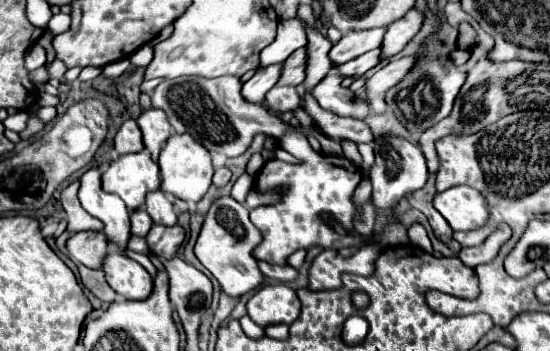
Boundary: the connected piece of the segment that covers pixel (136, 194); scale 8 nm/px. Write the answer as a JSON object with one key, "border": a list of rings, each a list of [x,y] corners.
{"border":[[[147,152],[123,154],[101,176],[101,188],[117,194],[129,212],[145,206],[145,194],[159,190],[159,166]]]}

